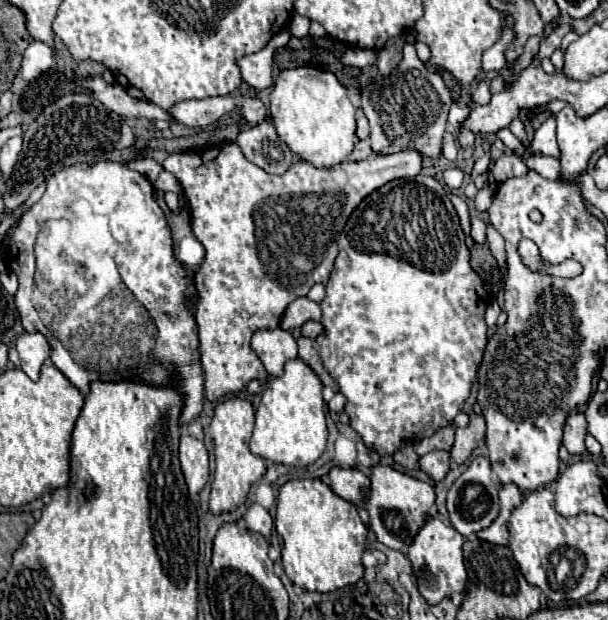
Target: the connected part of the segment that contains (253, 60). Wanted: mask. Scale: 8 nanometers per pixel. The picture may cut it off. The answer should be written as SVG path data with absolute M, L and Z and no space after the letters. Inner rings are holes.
M278 33L262 51L248 57L240 57L236 61L236 65L240 67L240 75L248 85L252 85L254 89L264 89L272 85L272 55L276 47L286 45L288 37L288 33Z

